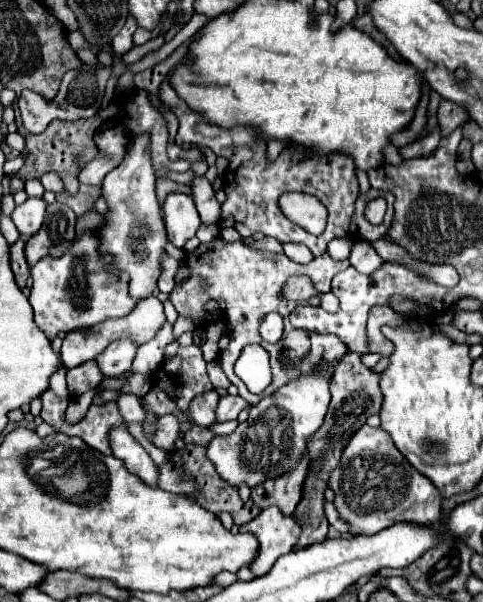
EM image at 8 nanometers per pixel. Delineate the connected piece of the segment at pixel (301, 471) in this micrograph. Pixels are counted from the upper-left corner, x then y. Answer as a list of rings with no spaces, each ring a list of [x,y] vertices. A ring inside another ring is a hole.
[[[305,455],[297,469],[285,473],[279,479],[265,481],[263,485],[253,487],[251,489],[253,503],[261,509],[267,509],[267,507],[275,505],[275,507],[283,509],[283,515],[291,515],[295,511],[295,505],[301,499],[301,485],[303,485],[307,467],[309,467],[309,459]]]

